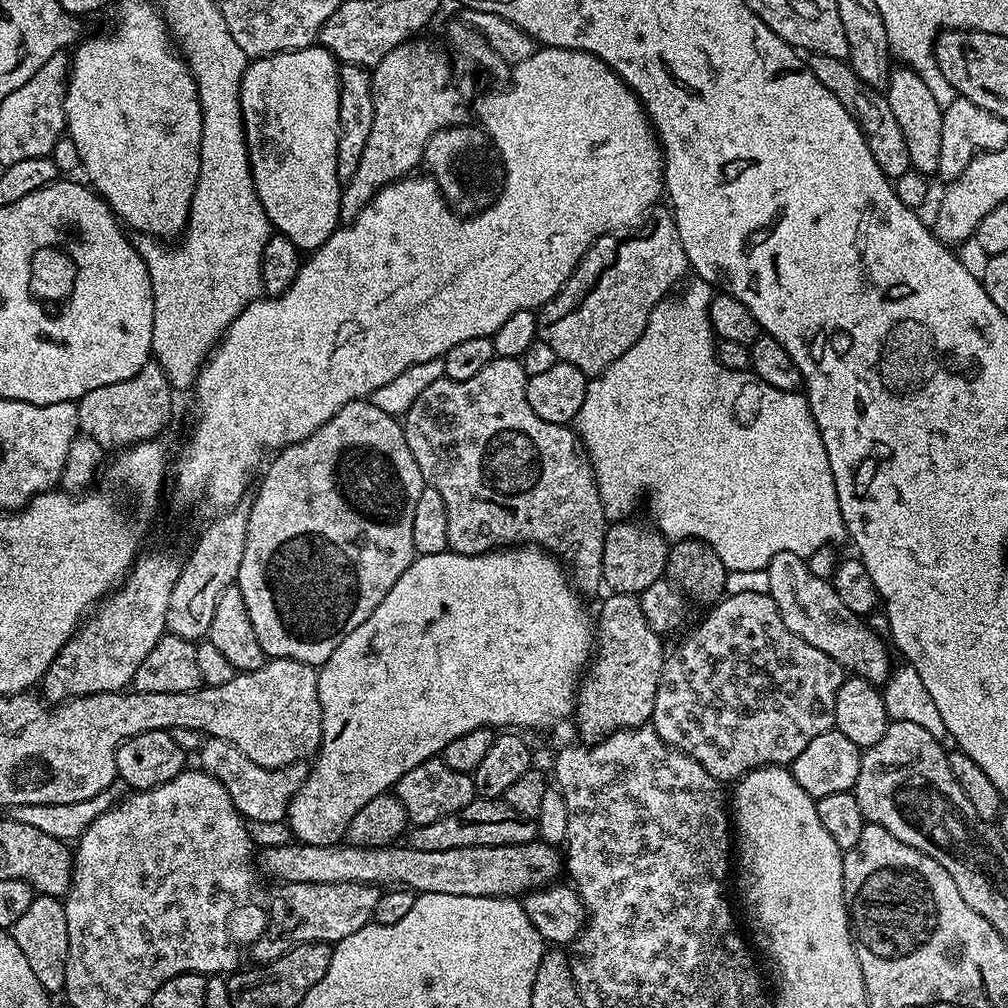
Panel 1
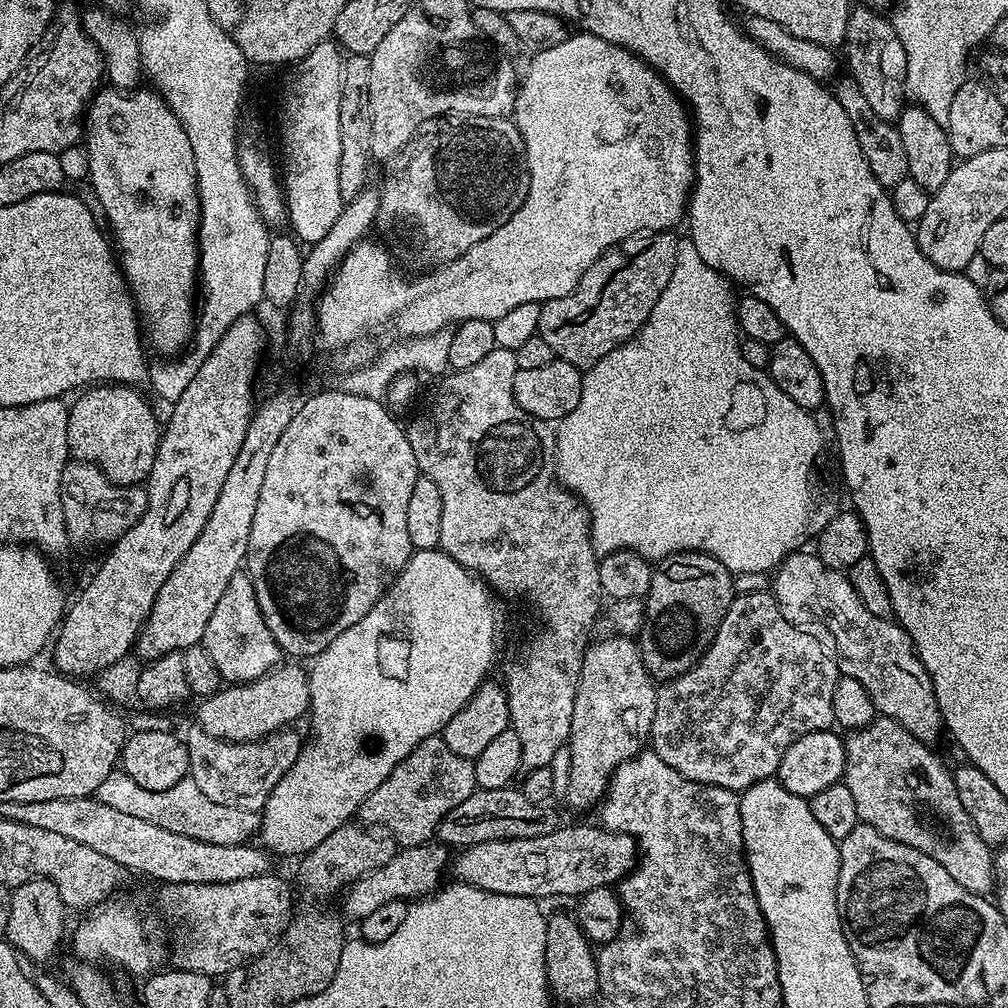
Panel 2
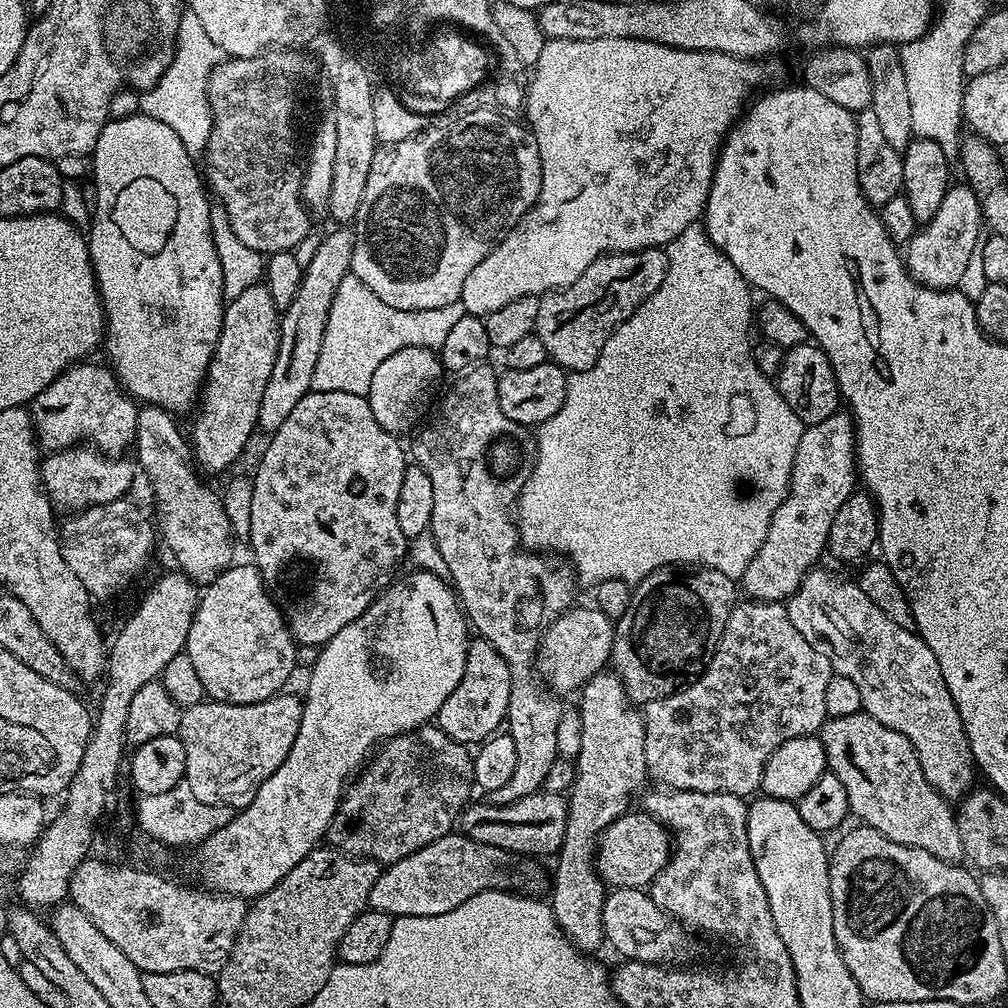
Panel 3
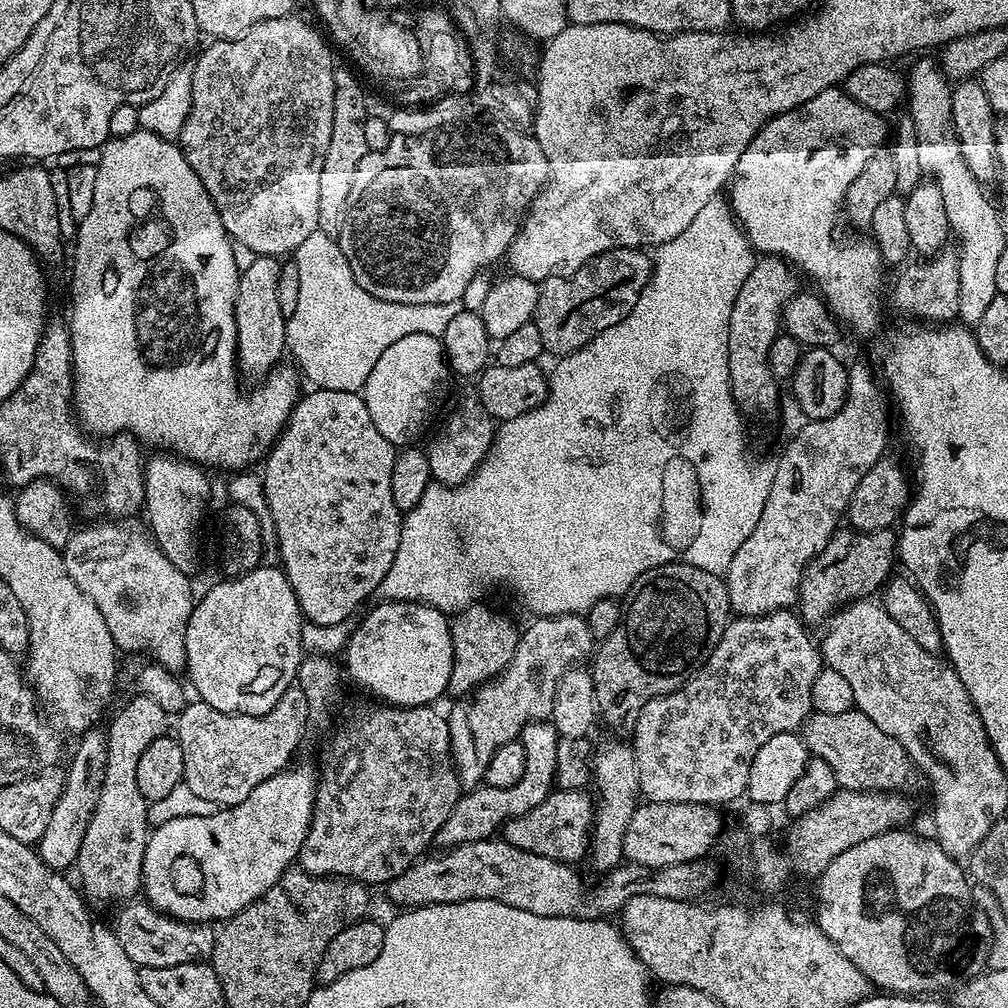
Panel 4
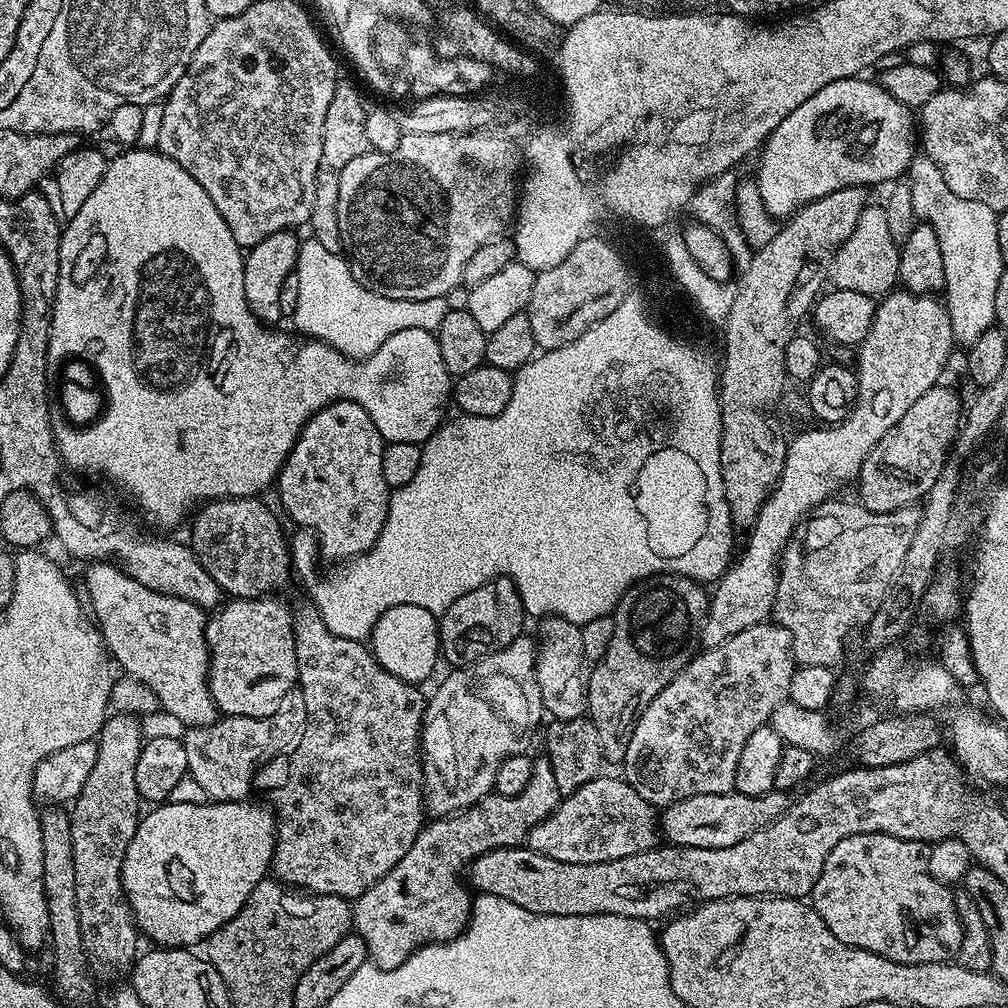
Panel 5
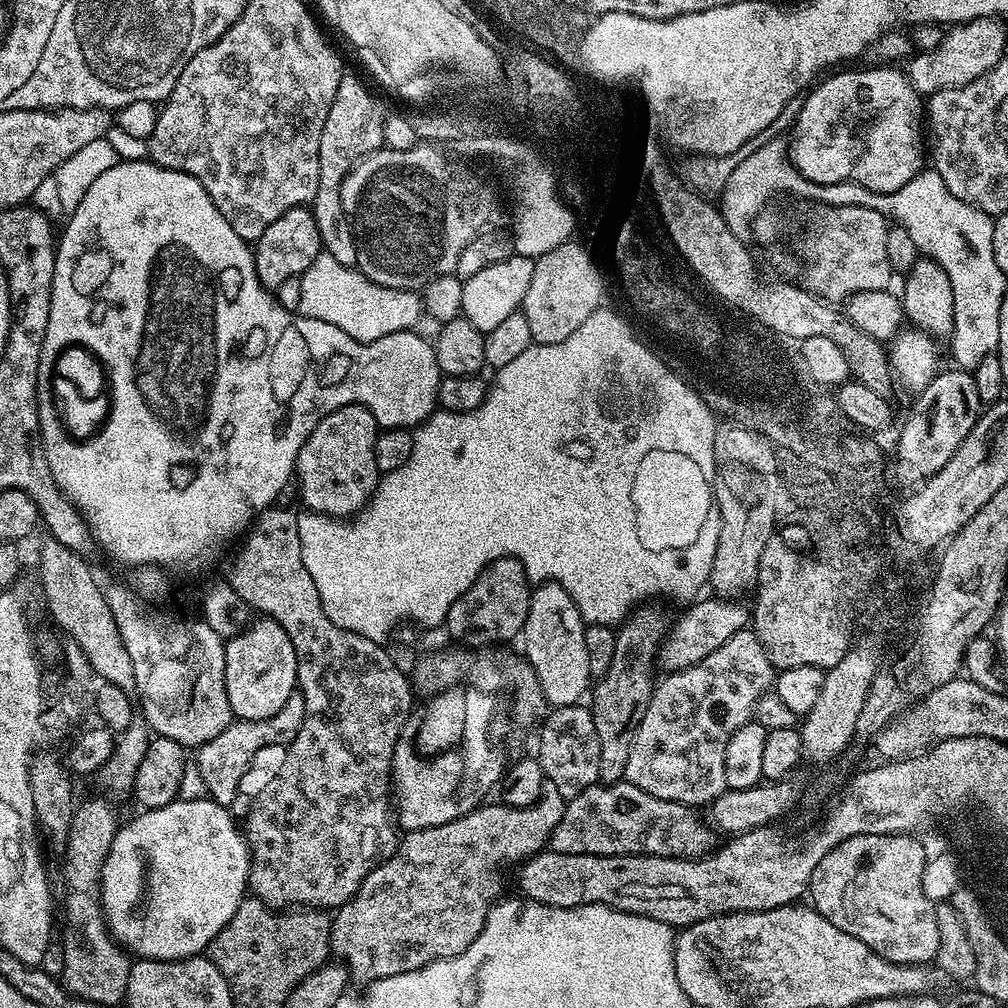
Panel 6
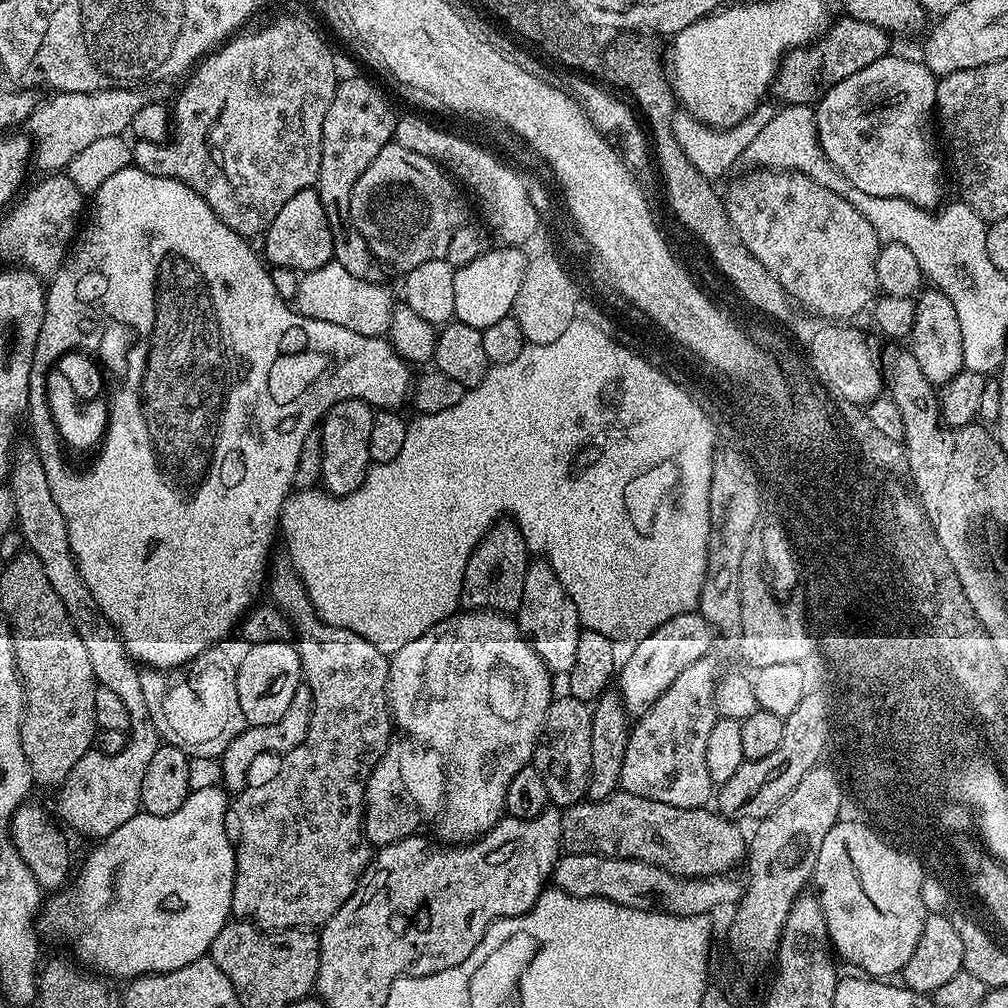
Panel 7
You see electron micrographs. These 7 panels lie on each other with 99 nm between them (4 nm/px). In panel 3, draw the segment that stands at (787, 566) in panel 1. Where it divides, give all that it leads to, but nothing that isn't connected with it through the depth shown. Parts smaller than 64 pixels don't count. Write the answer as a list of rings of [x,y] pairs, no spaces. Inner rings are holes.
[[[817,566],[802,578],[798,590],[786,601],[790,614],[790,622],[794,622],[794,630],[810,642],[817,652],[826,654],[832,661],[837,676],[850,678],[854,686],[858,686],[858,694],[862,694],[862,709],[869,712],[882,726],[890,726],[898,730],[898,734],[906,734],[914,746],[920,759],[922,774],[926,774],[926,782],[934,786],[949,802],[959,801],[968,795],[973,787],[972,779],[978,776],[975,760],[972,758],[970,742],[966,738],[966,730],[962,726],[962,718],[954,706],[954,698],[950,698],[950,690],[946,690],[946,678],[942,678],[942,670],[938,666],[938,658],[930,651],[930,646],[911,628],[898,626],[866,594],[862,594],[859,583],[855,579],[843,580],[823,566]]]

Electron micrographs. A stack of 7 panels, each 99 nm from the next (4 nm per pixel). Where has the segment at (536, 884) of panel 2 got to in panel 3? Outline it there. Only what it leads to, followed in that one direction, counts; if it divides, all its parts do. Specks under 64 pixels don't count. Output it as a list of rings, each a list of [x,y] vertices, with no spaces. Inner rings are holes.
[[[629,810],[610,822],[601,834],[596,845],[596,870],[605,885],[612,888],[647,889],[652,879],[667,866],[673,843],[668,829],[660,821],[643,810]]]

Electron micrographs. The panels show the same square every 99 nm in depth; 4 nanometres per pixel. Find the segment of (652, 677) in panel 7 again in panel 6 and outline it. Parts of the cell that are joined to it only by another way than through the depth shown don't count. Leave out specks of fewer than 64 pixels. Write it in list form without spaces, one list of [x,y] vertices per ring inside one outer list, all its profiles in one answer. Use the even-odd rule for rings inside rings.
[[[711,598],[712,600],[697,599],[689,603],[688,608],[676,620],[676,625],[669,630],[668,636],[663,637],[662,643],[658,649],[658,664],[664,667],[665,673],[678,672],[682,668],[688,668],[691,664],[702,662],[706,654],[714,654],[726,638],[738,634],[746,628],[750,620],[750,612],[747,607],[739,608],[739,603],[725,602],[720,598]]]

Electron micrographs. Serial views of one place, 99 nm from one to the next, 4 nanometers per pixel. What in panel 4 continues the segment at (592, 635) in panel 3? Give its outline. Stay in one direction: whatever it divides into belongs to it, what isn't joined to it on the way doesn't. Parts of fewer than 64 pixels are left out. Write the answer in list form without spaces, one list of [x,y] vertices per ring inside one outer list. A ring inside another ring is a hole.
[[[577,614],[574,616],[541,616],[533,619],[533,624],[528,629],[523,629],[520,632],[520,641],[514,650],[514,658],[509,662],[508,669],[501,672],[495,680],[480,685],[475,692],[471,693],[467,698],[460,698],[455,701],[456,705],[452,709],[447,709],[446,719],[448,729],[450,730],[450,742],[452,743],[452,763],[456,765],[456,773],[460,779],[460,787],[464,790],[471,790],[481,783],[484,779],[484,765],[490,762],[490,758],[494,756],[494,750],[498,750],[498,746],[506,746],[506,742],[517,739],[520,732],[527,724],[533,724],[535,720],[547,721],[552,714],[552,699],[554,698],[554,690],[558,686],[558,682],[562,678],[562,674],[568,671],[569,668],[579,665],[581,662],[587,661],[594,652],[594,641],[590,634],[590,626],[587,619],[583,615]]]

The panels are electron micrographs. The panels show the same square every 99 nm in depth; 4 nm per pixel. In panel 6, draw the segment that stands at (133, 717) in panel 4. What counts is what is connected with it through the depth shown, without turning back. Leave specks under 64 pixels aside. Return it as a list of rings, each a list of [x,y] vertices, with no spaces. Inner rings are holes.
[[[90,798],[81,806],[73,809],[70,830],[67,832],[67,846],[62,854],[64,860],[64,884],[68,887],[68,893],[64,896],[64,912],[68,915],[68,928],[76,935],[77,944],[64,952],[64,976],[62,983],[73,996],[98,1002],[101,1006],[108,1004],[125,1003],[128,994],[128,979],[132,962],[129,953],[117,942],[104,916],[101,902],[101,874],[102,866],[109,856],[110,846],[113,845],[116,831],[120,822],[116,820],[113,808],[102,798]]]

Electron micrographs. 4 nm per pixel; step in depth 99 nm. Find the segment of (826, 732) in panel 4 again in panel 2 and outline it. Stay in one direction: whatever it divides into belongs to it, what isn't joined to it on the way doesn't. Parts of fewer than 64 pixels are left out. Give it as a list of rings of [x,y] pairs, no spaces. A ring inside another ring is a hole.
[[[880,716],[871,720],[865,728],[857,728],[847,733],[844,740],[846,750],[846,766],[844,767],[843,784],[850,790],[854,798],[854,806],[858,806],[860,823],[874,826],[878,834],[890,838],[894,842],[902,842],[914,850],[922,850],[922,854],[930,854],[958,886],[966,886],[966,890],[988,894],[994,888],[994,852],[986,841],[978,834],[970,814],[962,810],[962,802],[958,799],[955,775],[940,761],[935,747],[923,744],[910,730],[906,730],[889,716]]]

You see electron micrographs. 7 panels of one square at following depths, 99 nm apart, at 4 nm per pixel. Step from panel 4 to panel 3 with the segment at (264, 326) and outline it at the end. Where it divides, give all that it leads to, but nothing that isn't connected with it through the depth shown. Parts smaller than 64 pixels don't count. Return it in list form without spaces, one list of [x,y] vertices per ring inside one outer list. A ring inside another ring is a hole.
[[[263,282],[242,290],[242,294],[225,303],[220,337],[208,363],[208,374],[195,409],[196,421],[190,432],[195,463],[204,472],[226,471],[243,454],[252,431],[257,431],[258,406],[262,406],[262,394],[266,382],[270,382],[274,358],[278,358],[279,337],[280,313]]]

